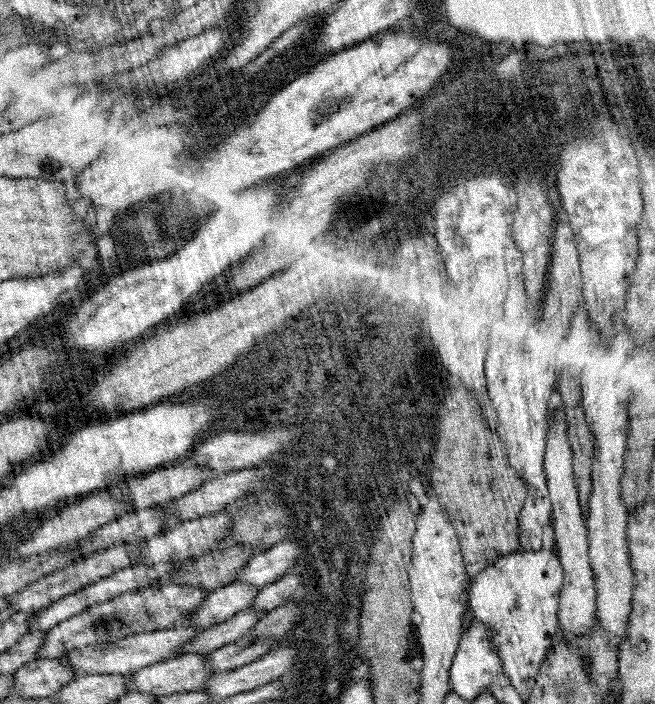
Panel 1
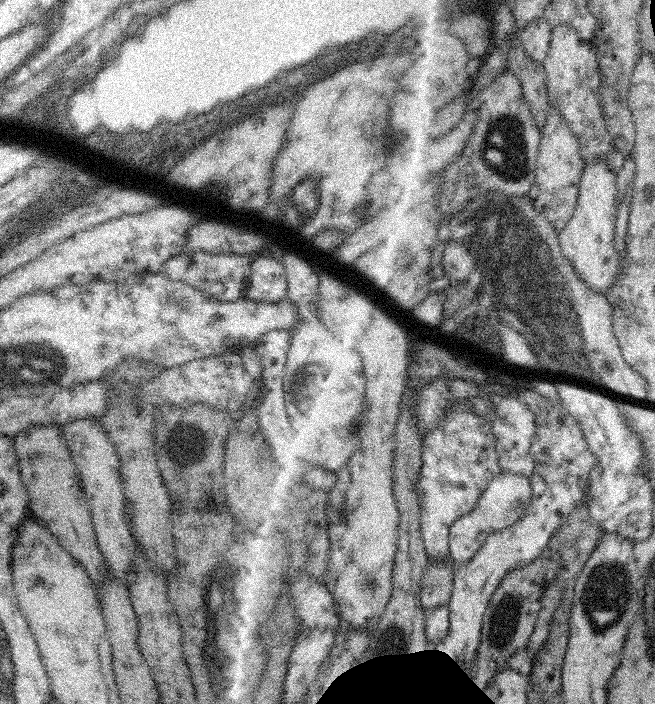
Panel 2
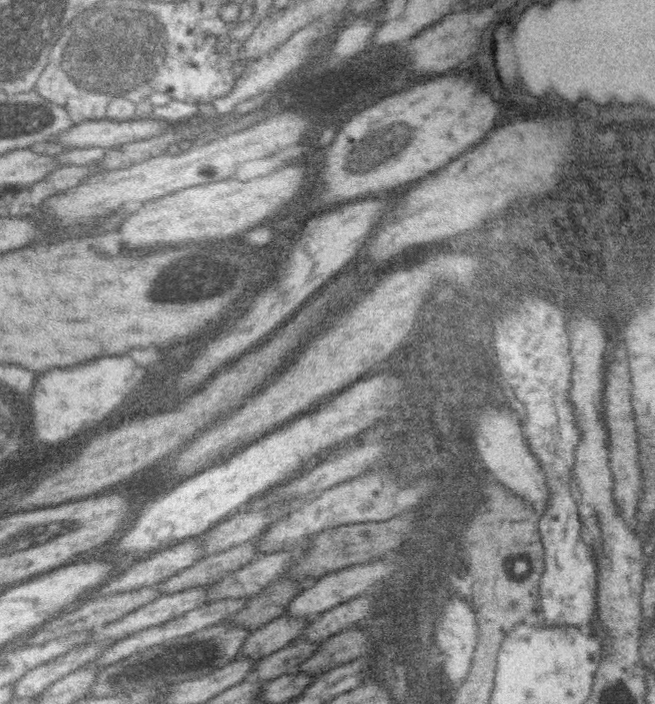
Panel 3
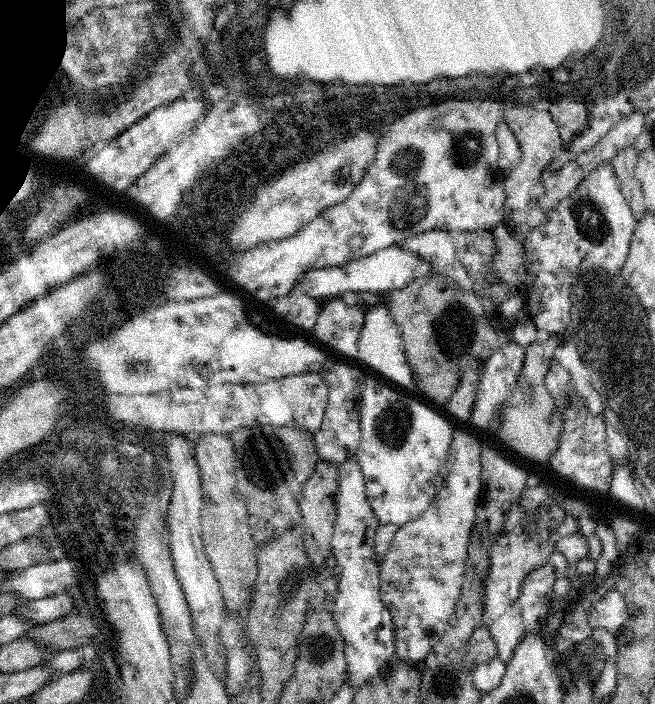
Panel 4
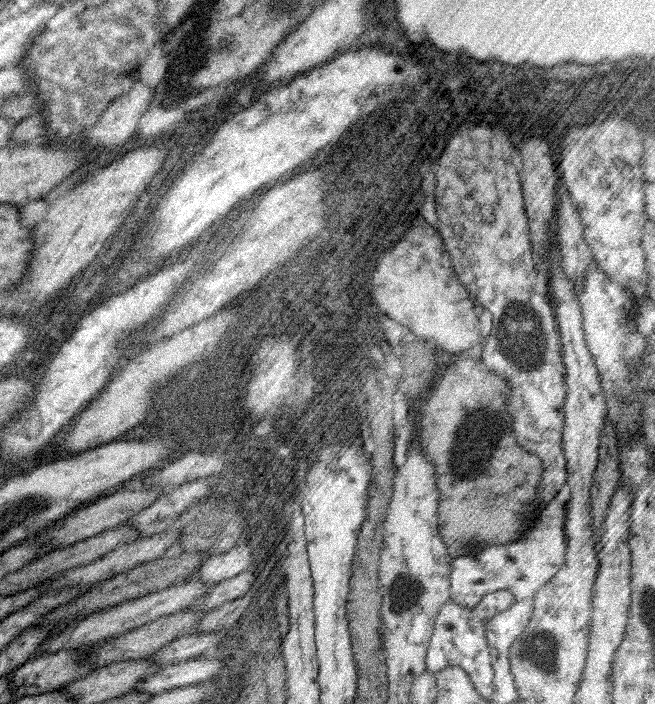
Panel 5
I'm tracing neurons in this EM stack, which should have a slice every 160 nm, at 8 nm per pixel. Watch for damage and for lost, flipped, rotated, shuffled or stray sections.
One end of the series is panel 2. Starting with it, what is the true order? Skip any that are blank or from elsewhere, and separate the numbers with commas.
2, 4, 5, 1, 3

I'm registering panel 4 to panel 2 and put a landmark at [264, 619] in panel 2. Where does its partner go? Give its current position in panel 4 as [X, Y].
[318, 627]

